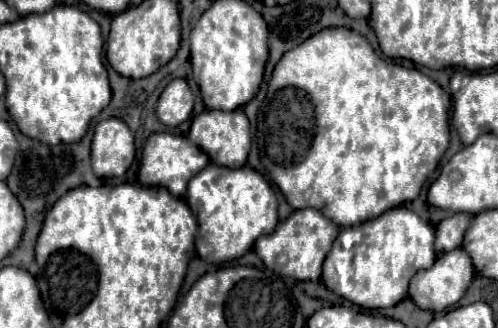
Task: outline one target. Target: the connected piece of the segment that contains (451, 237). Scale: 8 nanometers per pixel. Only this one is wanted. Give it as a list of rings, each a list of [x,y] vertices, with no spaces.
[[[456,213],[444,221],[438,223],[436,227],[436,241],[434,241],[434,249],[436,253],[448,253],[456,247],[462,245],[462,239],[464,239],[464,233],[468,229],[468,223],[470,223],[470,213]]]

